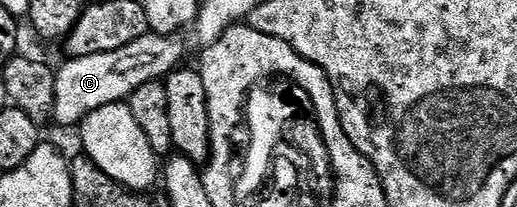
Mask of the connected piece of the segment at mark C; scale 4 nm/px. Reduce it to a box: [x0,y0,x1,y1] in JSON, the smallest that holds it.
[54,32,187,126]

